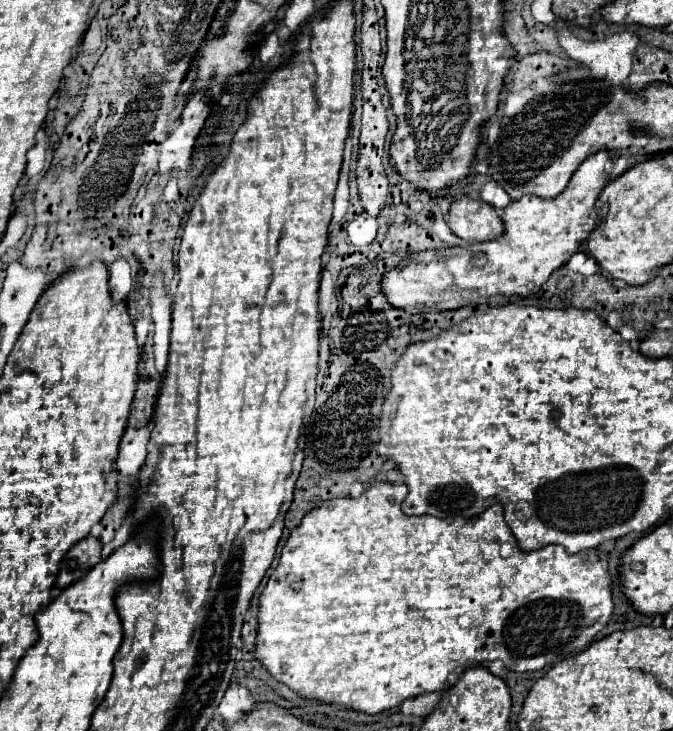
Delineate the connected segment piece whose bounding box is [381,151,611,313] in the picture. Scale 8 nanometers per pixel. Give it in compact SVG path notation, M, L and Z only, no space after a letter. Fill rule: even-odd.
M599 151L585 159L573 173L569 185L549 201L539 201L537 195L525 195L519 201L511 201L501 217L505 227L503 235L497 239L429 249L405 257L395 269L381 277L381 291L387 297L387 303L413 313L453 311L495 295L529 297L537 293L549 275L579 251L589 231L605 217L607 205L597 207L597 199L607 185L607 179L601 173L609 159L609 151ZM477 253L483 253L485 261L473 261Z

